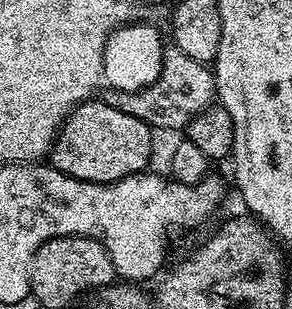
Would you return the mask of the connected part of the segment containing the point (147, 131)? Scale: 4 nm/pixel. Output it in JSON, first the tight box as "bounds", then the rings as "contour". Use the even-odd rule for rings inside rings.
{"bounds":[48,99,154,185],"contour":[[[91,99],[77,105],[66,118],[62,128],[58,130],[58,137],[54,140],[48,154],[48,161],[55,169],[59,169],[64,175],[75,177],[81,181],[91,181],[107,185],[113,181],[124,179],[128,175],[136,175],[147,168],[150,161],[150,152],[154,149],[152,130],[140,119],[132,115],[124,115],[116,107],[112,107],[105,99]]]}

